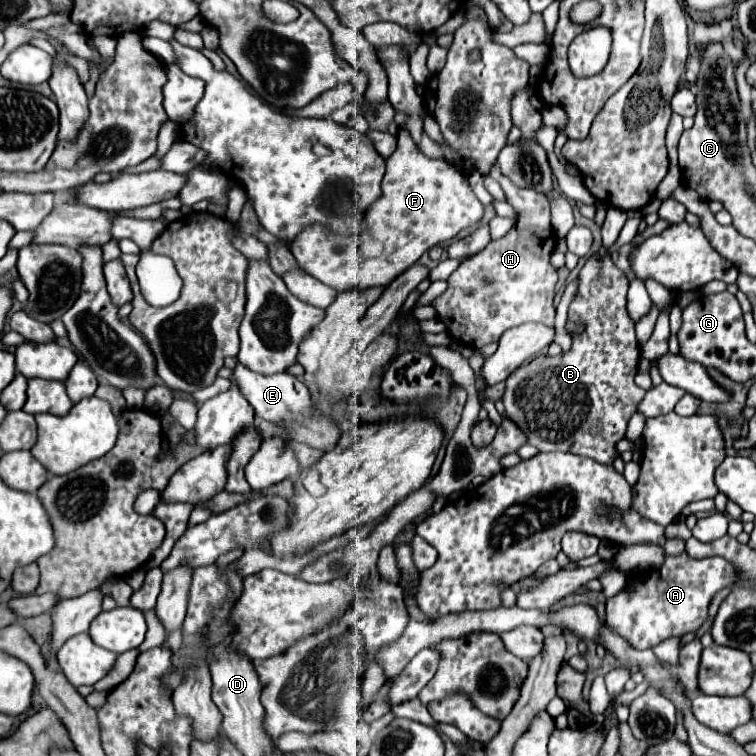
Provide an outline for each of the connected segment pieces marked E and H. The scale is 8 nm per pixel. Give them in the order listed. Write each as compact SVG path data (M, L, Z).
M238 363L234 367L232 379L236 381L236 385L238 385L240 393L246 397L246 401L254 407L256 415L260 415L262 419L274 421L274 423L286 423L292 439L296 439L300 443L308 443L310 447L316 447L320 451L332 449L336 445L336 441L340 439L338 425L332 423L330 419L324 419L320 413L314 413L306 385L302 381L298 381L294 375L288 375L288 373L260 375L260 373L248 369L246 365Z
M508 179L502 181L502 189L508 203L518 211L518 223L506 237L490 241L486 249L464 259L450 275L448 289L432 303L450 335L476 349L498 341L506 329L522 323L542 323L546 327L554 327L558 275L548 261L556 243L550 225L550 203L544 195L516 187Z

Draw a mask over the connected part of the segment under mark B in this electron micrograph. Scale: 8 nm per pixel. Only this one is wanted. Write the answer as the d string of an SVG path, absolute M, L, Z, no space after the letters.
M590 257L580 271L578 295L570 303L568 321L582 323L582 333L572 335L572 347L556 357L538 355L530 363L518 367L508 379L502 395L506 417L528 437L528 443L538 451L574 451L602 463L612 463L618 455L614 449L616 441L624 437L626 425L634 415L638 399L646 393L634 383L640 361L640 345L634 333L634 321L626 313L626 275L612 263L610 257Z

